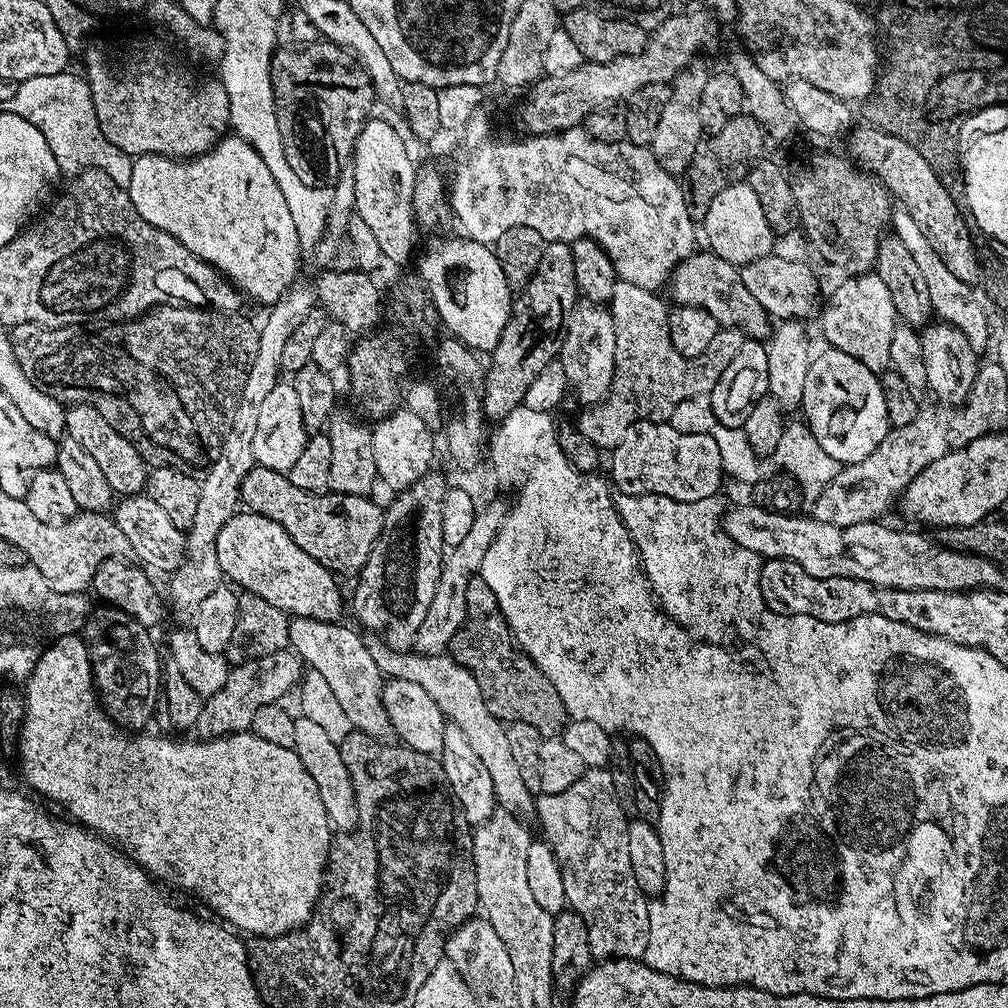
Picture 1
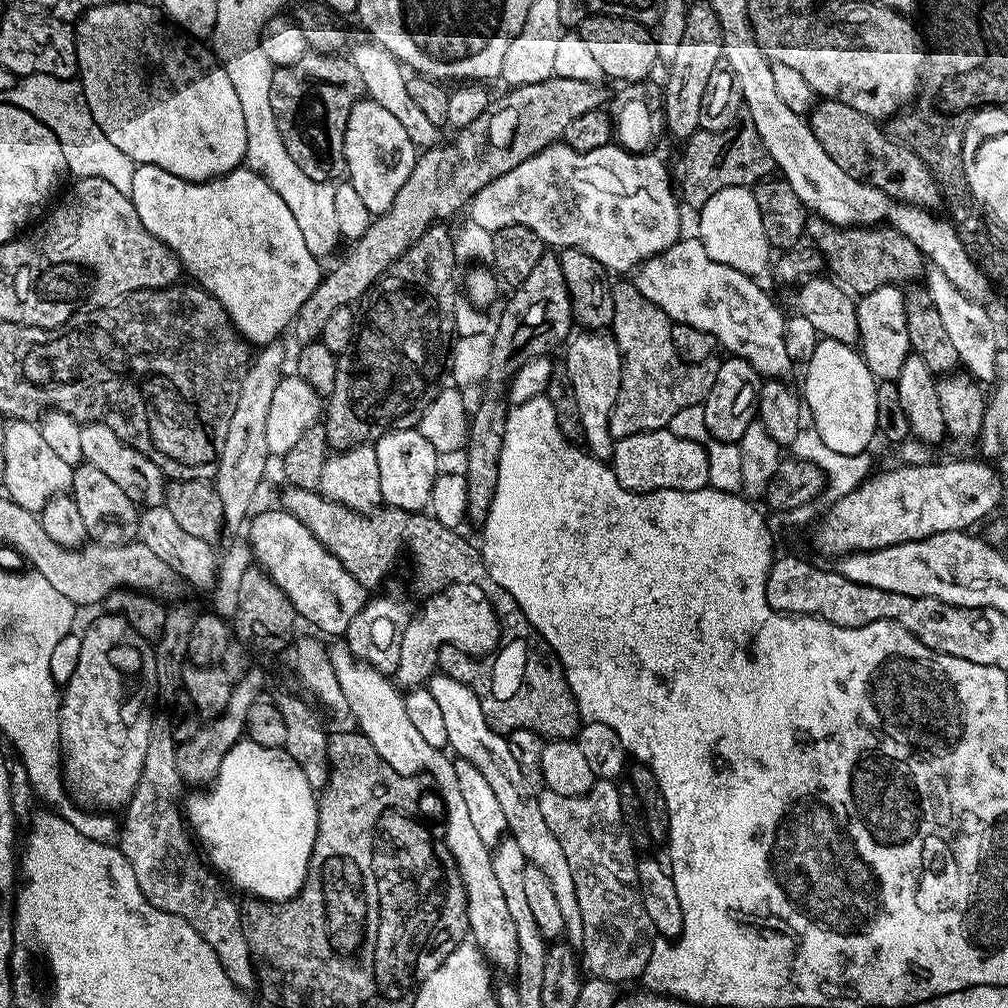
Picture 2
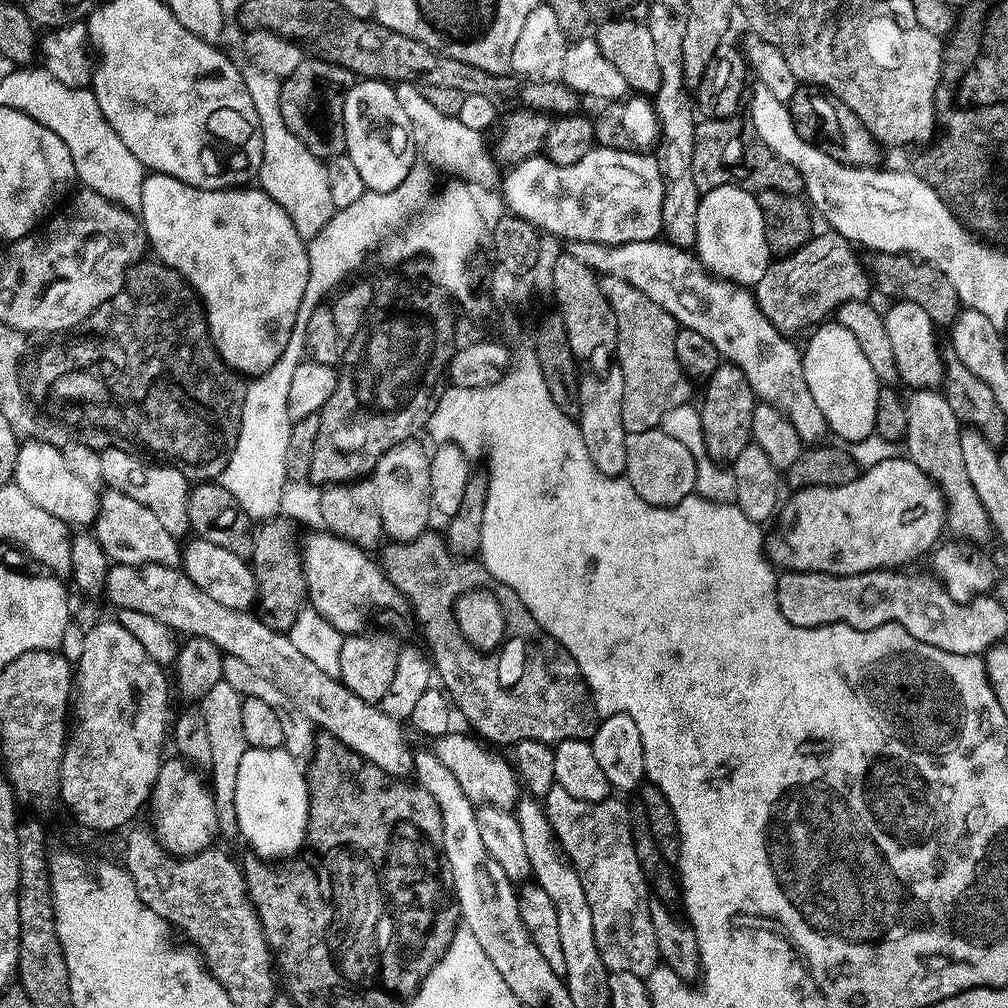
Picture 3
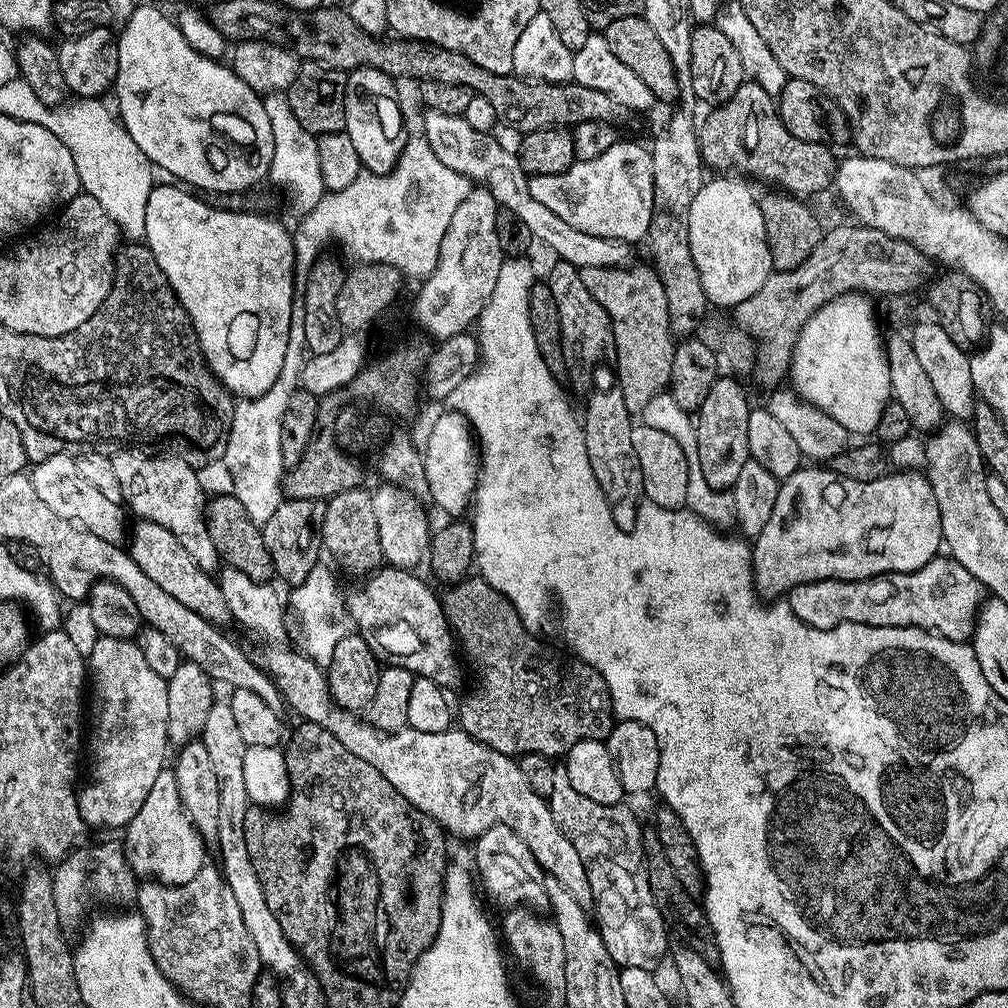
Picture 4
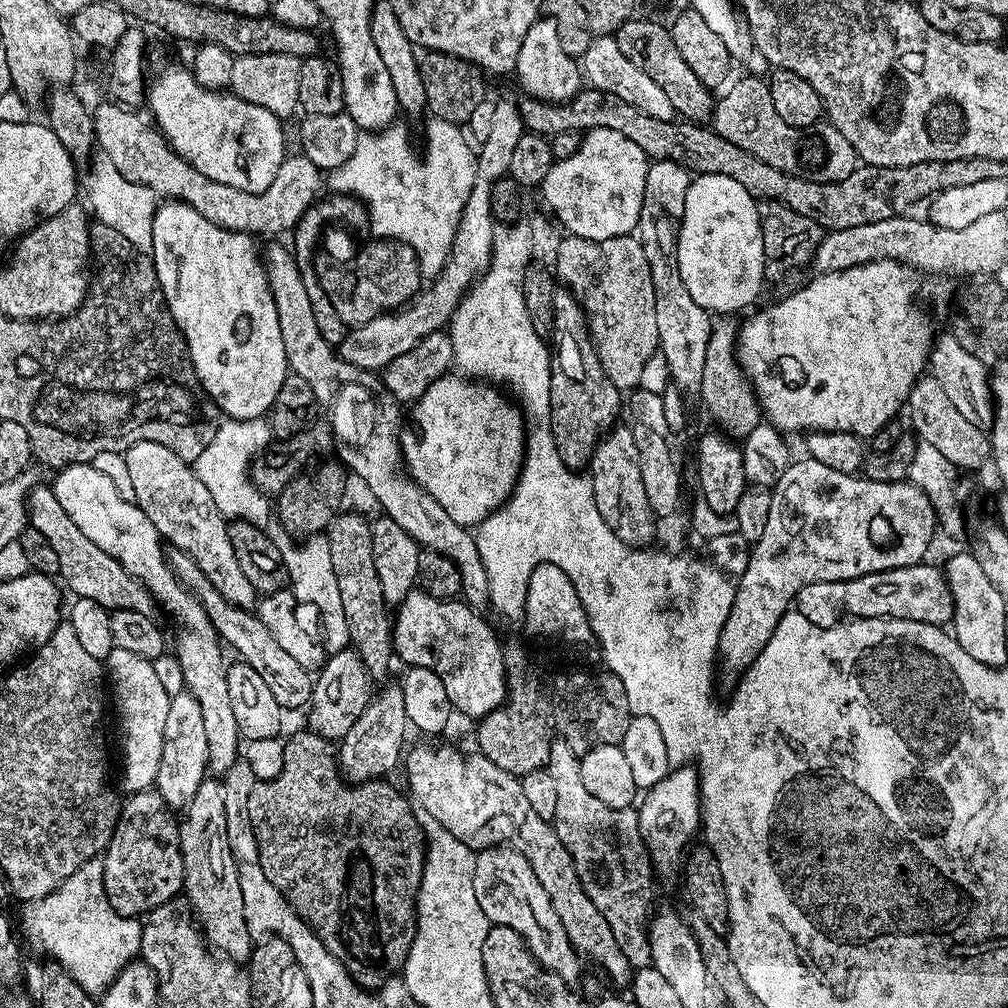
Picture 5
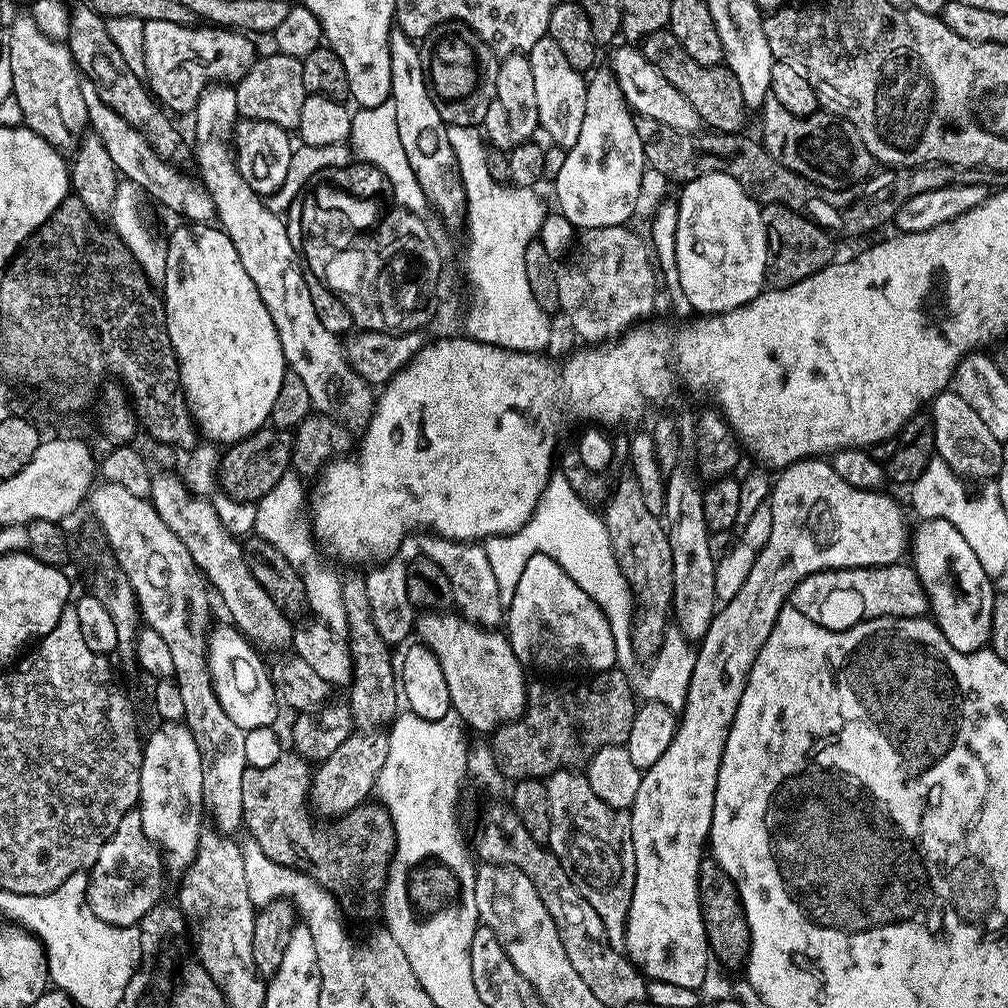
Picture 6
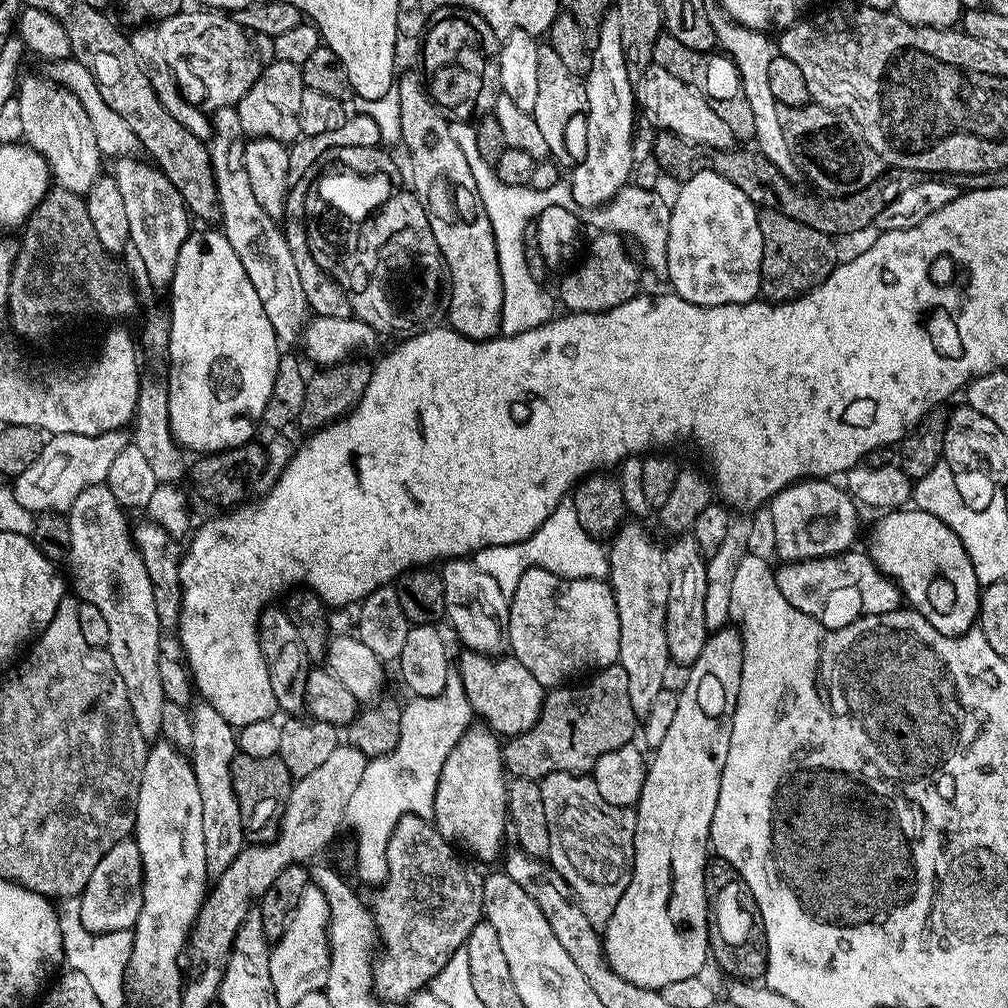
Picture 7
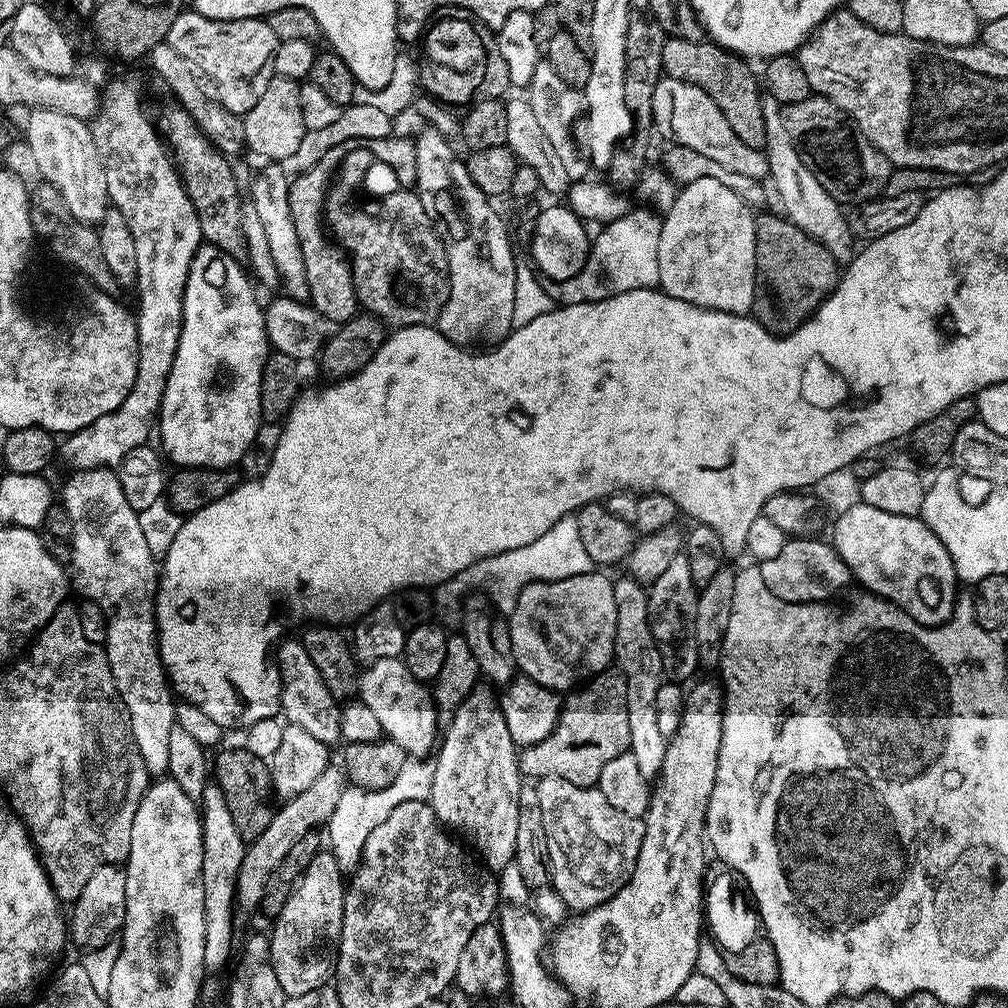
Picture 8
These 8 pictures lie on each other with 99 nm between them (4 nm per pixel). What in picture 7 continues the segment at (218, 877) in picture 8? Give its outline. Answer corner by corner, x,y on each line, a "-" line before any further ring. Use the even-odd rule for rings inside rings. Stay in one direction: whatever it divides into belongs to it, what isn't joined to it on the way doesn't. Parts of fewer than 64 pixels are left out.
196,702
190,708
194,730
194,742
190,751
194,778
198,782
198,795
202,797
202,838
206,842
206,866
209,873
225,872
246,846
246,833
242,826
242,814
238,810
238,798
232,781
232,763
238,754
237,729
232,727
214,706

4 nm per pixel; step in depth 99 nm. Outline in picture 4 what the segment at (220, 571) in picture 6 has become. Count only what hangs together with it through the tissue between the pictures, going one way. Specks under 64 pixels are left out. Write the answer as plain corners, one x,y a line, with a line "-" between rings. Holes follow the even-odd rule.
120,450
112,456
114,471
122,486
124,504
127,511
140,520
158,522
166,526
182,547
202,570
212,574
221,567
222,558
210,538
208,517
206,515
206,495
199,485
197,469
187,464
179,455
147,456
144,450

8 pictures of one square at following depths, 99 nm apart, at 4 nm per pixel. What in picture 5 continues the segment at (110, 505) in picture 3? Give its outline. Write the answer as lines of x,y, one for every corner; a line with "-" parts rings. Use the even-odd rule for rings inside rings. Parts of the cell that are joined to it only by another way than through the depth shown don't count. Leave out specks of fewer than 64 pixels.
169,547
166,555
168,565
172,568
174,575
185,588
188,588
196,596
197,602
205,608
220,640
228,648
232,647
240,655
237,657
243,663
254,666
254,670
258,670
258,674
262,674
262,682
266,682
270,694
274,694
274,702
278,702
281,709
284,710
300,707
303,709
312,699
314,680
309,669
298,666
298,662
294,662
294,659
290,658
290,654
286,654
286,651
278,646
277,639
270,634
270,630
256,614
247,608
234,606
226,598
222,598
222,594
218,594
218,590
214,590
214,586
210,586
210,578
206,578
206,574
202,574
202,570
198,570
194,558
190,558
185,552
174,547

